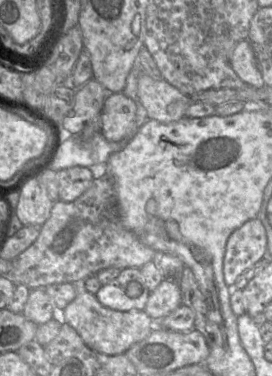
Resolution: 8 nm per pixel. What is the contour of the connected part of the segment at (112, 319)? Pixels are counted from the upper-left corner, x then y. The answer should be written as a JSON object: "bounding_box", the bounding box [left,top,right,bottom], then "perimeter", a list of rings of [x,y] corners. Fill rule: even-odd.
{"bounding_box":[59,282,158,355],"perimeter":[[[84,282],[74,284],[77,285],[77,295],[59,315],[63,322],[67,322],[78,332],[91,349],[107,355],[122,354],[134,344],[146,339],[158,327],[158,323],[145,311],[118,311],[108,308],[99,302],[95,294],[85,289]]]}

